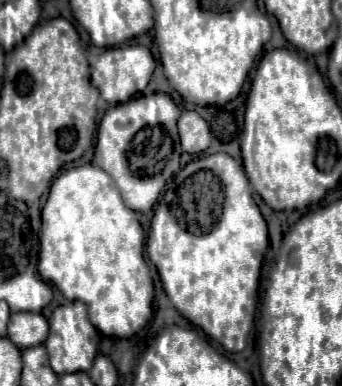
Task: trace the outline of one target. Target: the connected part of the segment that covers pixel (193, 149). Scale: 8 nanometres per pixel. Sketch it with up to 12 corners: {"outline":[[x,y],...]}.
{"outline":[[184,110],[178,120],[182,148],[196,156],[210,146],[200,114]]}

